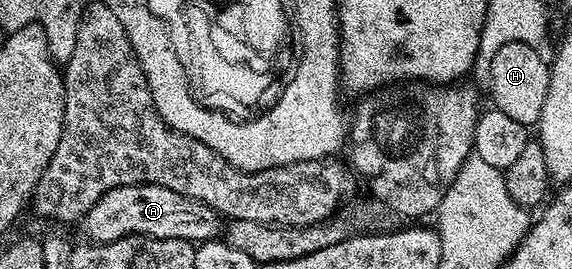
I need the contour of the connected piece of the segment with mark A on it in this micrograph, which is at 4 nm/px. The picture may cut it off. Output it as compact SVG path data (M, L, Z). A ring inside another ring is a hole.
M124 185L107 191L87 211L79 222L90 242L106 245L124 237L158 237L159 239L183 239L200 243L212 241L222 232L223 218L207 203L199 203L179 191L171 191L162 185Z

